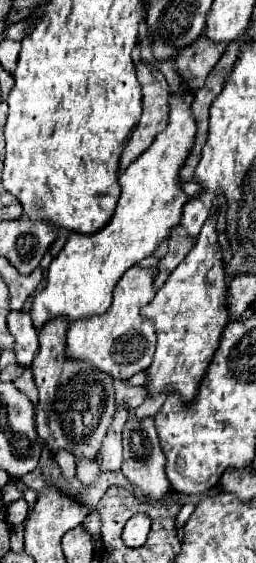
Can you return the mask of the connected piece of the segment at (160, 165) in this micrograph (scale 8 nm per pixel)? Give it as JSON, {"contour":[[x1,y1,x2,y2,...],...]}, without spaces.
{"contour":[[181,87,179,97,173,97,169,125,157,135,151,149,139,155,121,175,121,197,111,221,97,233,83,235,71,233,65,247,51,261,47,273,47,285,35,295,31,305,31,319,39,331,47,321,65,317,69,323,101,315,111,305,111,293,121,275,133,267,137,261,149,257,157,243,161,243,173,225,179,223,183,205,189,199,177,181,179,169,185,163,193,137,197,131,195,117,189,109,189,99,185,99,185,87]]}

